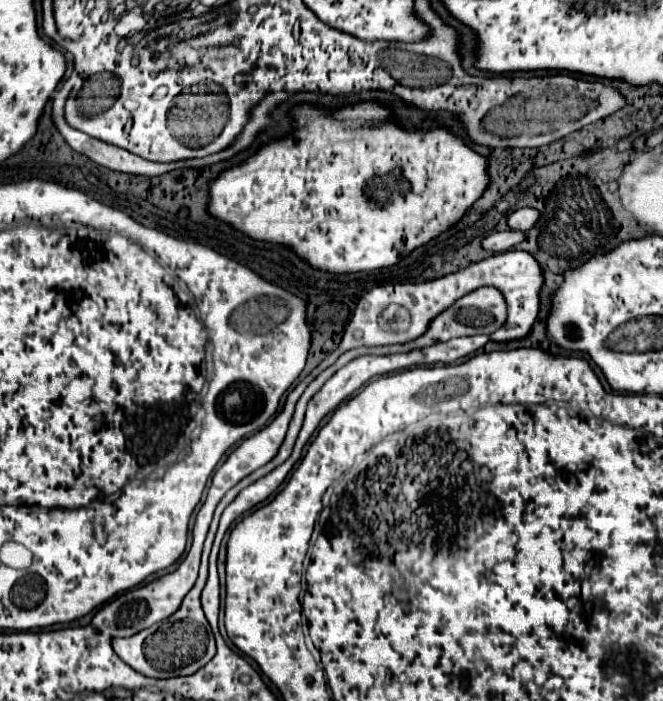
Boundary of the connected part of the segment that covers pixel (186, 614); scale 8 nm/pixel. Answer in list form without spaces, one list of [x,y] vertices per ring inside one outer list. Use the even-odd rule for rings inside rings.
[[[199,577],[199,581],[195,585],[197,587],[193,587],[193,591],[183,601],[183,607],[179,607],[165,621],[161,621],[149,629],[143,629],[133,637],[113,639],[115,653],[129,667],[133,667],[135,671],[139,671],[147,677],[169,679],[169,677],[179,677],[179,675],[191,675],[215,657],[215,653],[217,653],[215,641],[211,635],[211,627],[209,627],[205,615],[201,613],[201,601],[199,601],[201,591],[205,587],[205,577]],[[189,597],[193,597],[193,599],[189,599]]]

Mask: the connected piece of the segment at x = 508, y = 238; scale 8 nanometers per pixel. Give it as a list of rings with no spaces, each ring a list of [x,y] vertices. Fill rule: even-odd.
[[[505,231],[505,233],[491,233],[481,241],[481,247],[493,253],[503,253],[509,251],[513,245],[521,243],[525,239],[525,233],[521,231]]]

